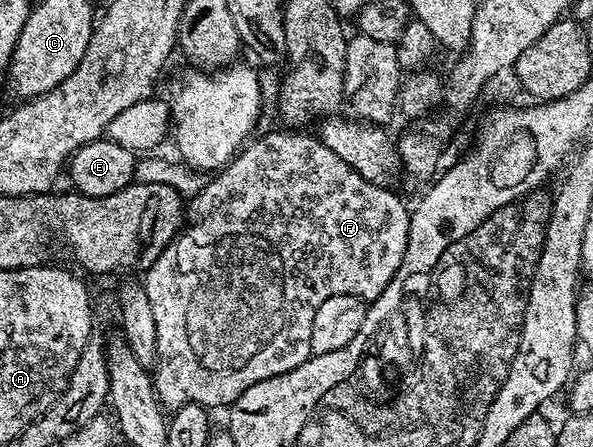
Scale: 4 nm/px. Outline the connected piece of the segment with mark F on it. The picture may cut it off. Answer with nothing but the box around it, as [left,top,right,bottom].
[143,130,410,410]

